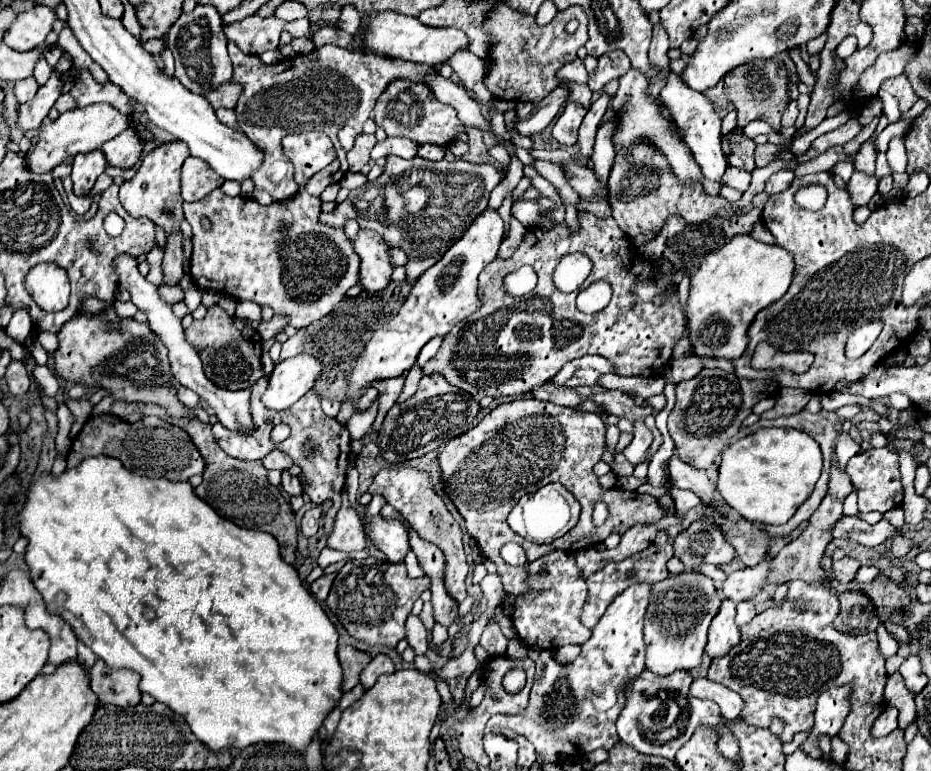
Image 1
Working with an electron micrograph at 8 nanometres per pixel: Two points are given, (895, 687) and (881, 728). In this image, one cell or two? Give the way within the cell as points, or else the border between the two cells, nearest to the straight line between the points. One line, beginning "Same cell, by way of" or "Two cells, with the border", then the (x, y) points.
Two cells, with the border (886, 707), (895, 707), (899, 711), (898, 727)

